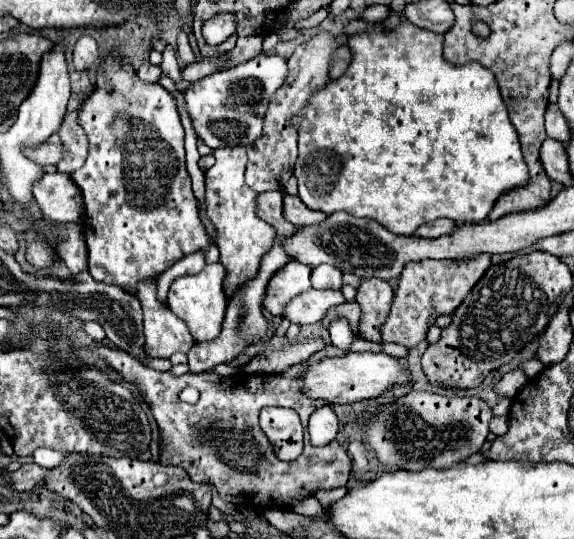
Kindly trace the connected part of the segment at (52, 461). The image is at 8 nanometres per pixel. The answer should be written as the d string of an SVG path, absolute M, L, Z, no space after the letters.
M40 448L40 450L34 450L34 462L42 468L54 468L58 466L68 454L60 454L56 450L50 450L50 448Z

